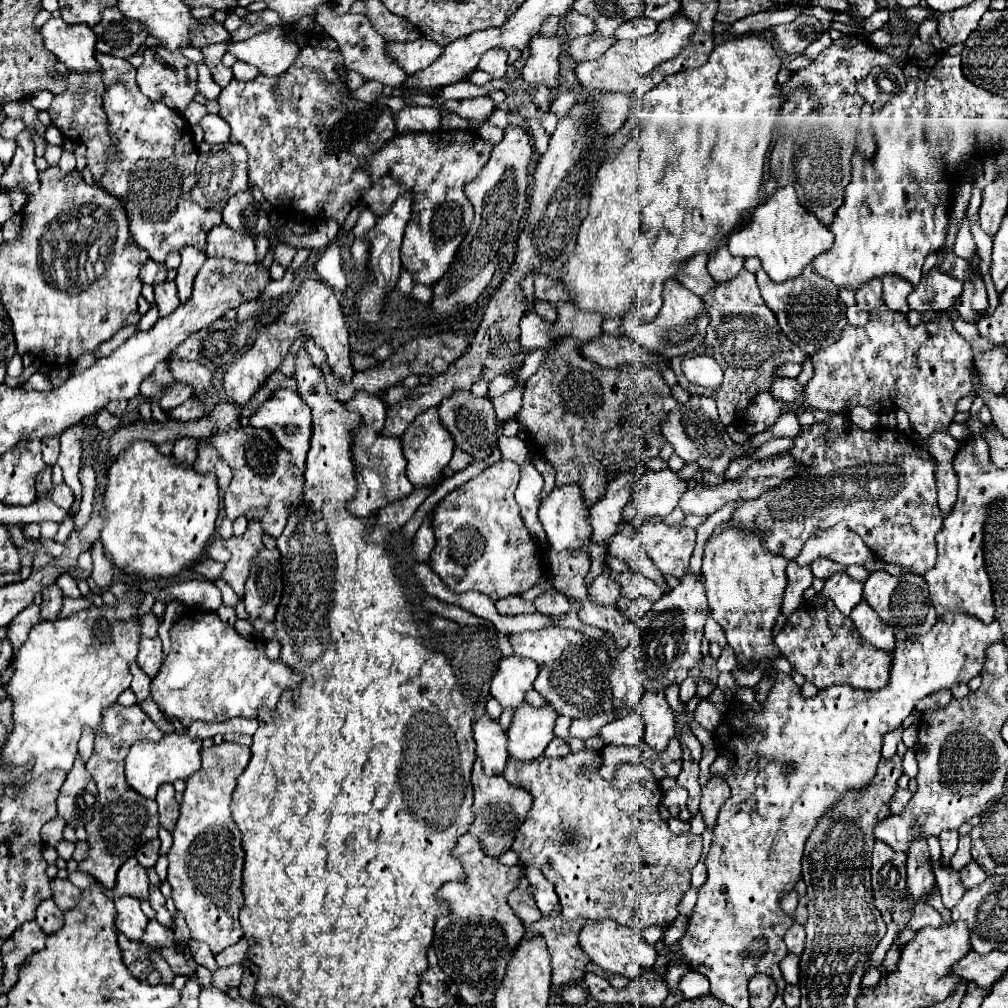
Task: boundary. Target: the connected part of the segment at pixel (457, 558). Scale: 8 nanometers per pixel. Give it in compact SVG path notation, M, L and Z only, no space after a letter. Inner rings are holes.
M499 460L479 476L471 478L463 486L449 492L433 512L433 532L435 532L435 548L431 552L429 566L435 574L453 590L467 592L479 590L487 594L491 600L505 598L515 592L523 592L535 584L535 578L543 574L543 564L539 554L531 554L531 546L537 546L519 516L519 506L515 502L515 488L519 482L521 466L513 460Z

